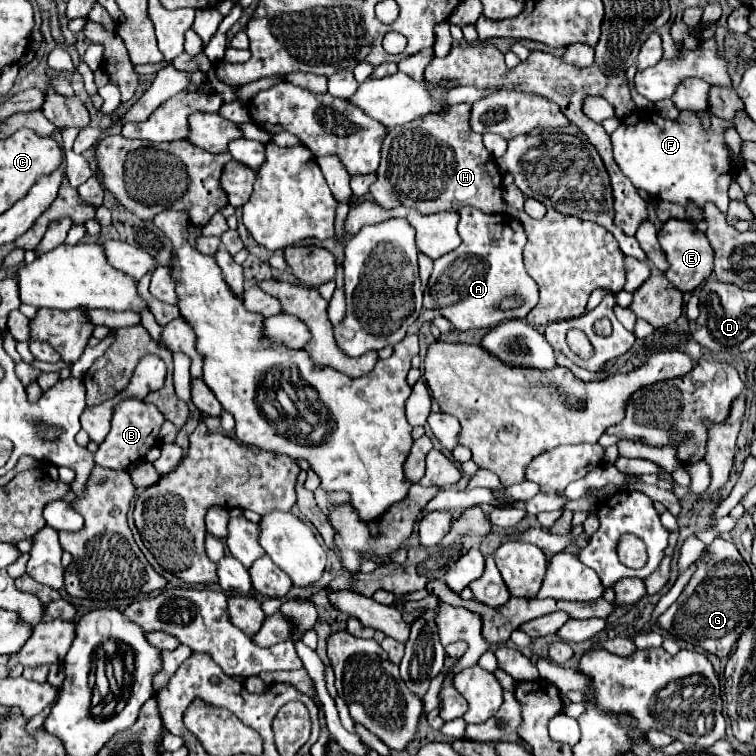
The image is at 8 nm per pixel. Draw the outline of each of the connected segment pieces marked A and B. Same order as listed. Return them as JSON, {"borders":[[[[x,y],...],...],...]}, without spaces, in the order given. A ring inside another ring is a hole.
{"borders":[[[[469,206],[461,208],[461,210],[459,210],[459,214],[461,214],[461,220],[459,220],[459,236],[461,236],[461,240],[463,240],[463,242],[461,242],[461,246],[459,246],[459,248],[455,248],[453,252],[449,252],[449,254],[445,254],[445,256],[441,256],[441,258],[437,258],[437,260],[435,260],[435,270],[431,272],[431,278],[429,278],[427,286],[425,286],[423,308],[429,308],[429,310],[439,312],[439,314],[441,314],[443,318],[447,318],[447,320],[453,324],[453,328],[457,328],[457,330],[469,330],[469,328],[493,328],[493,326],[497,326],[497,324],[501,324],[501,322],[505,322],[505,320],[525,318],[525,316],[527,316],[527,312],[537,304],[539,292],[537,292],[537,284],[535,284],[535,280],[525,272],[525,266],[523,266],[521,252],[523,252],[523,246],[525,246],[527,238],[525,238],[525,230],[521,228],[521,222],[519,222],[517,218],[509,216],[509,214],[483,214],[481,210],[477,210],[477,208],[469,208]],[[505,298],[509,298],[509,300],[519,300],[519,302],[521,302],[521,306],[519,306],[519,308],[513,308],[513,310],[501,310],[499,306],[501,306],[501,302],[503,302]]],[[[125,400],[115,408],[113,420],[111,420],[111,432],[107,434],[107,438],[99,444],[97,452],[95,452],[95,462],[99,466],[105,468],[127,468],[129,464],[141,460],[145,456],[145,452],[157,444],[157,434],[159,428],[163,424],[163,414],[153,406],[147,404],[143,400]]]]}

